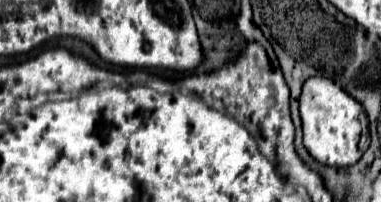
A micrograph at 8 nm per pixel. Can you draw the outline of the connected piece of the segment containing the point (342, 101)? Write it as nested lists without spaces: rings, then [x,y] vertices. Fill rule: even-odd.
[[[309,78],[303,84],[303,92],[299,98],[299,110],[303,120],[303,144],[309,154],[325,166],[333,168],[349,168],[361,158],[361,134],[365,126],[365,108],[343,92],[329,78]],[[363,120],[363,124],[361,124]]]

